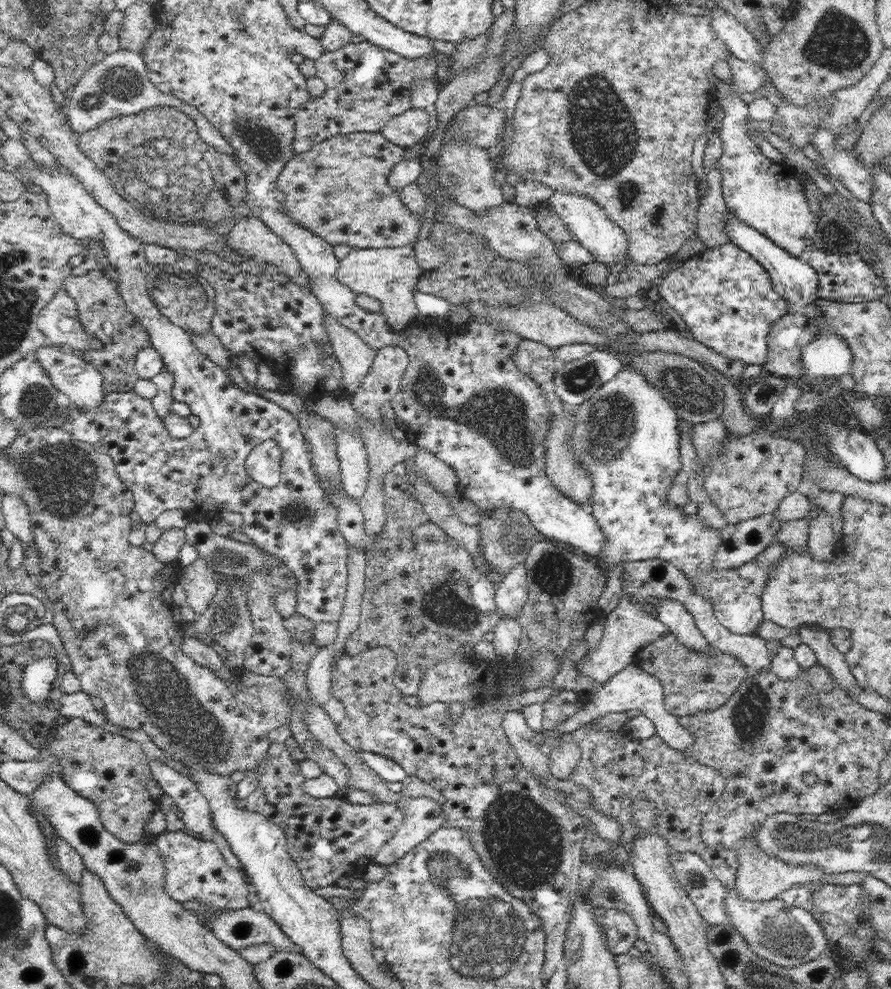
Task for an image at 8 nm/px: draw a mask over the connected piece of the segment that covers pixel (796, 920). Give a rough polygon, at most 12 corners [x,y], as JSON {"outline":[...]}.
{"outline":[[732,888],[724,912],[750,950],[786,968],[829,948],[812,911]]}

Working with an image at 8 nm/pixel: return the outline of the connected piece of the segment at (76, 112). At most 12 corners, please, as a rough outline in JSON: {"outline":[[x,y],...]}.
{"outline":[[128,48],[96,63],[72,89],[67,119],[82,135],[146,108],[172,107],[236,158],[220,131],[156,89]]}

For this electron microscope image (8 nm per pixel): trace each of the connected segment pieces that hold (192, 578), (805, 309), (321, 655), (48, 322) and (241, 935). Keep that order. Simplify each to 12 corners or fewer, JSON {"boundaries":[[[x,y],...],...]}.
{"boundaries":[[[204,558],[181,568],[179,583],[197,616],[220,584]],[[727,212],[730,240],[772,279],[788,311],[819,319],[817,272]],[[318,646],[309,662],[306,687],[319,703],[329,699],[333,654]],[[60,288],[36,322],[49,345],[100,348]],[[259,907],[219,911],[211,929],[238,952],[300,951]]]}

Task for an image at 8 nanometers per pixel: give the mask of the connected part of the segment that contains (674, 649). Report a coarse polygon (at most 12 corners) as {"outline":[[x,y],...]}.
{"outline":[[672,632],[636,663],[677,717],[722,706],[752,672]]}

